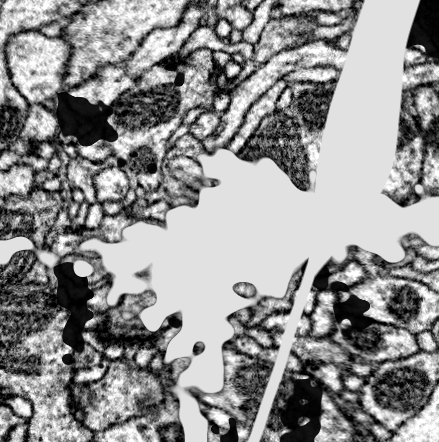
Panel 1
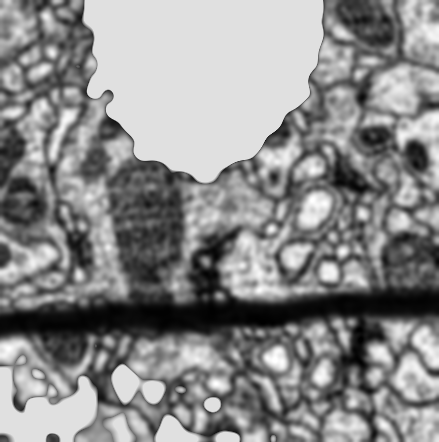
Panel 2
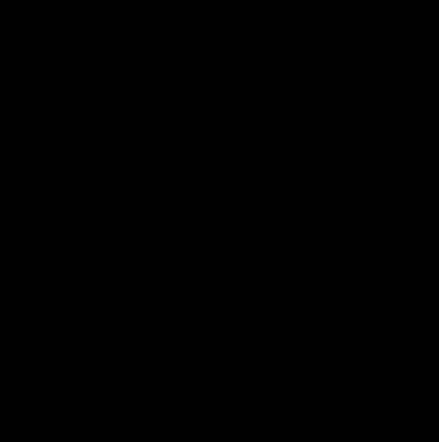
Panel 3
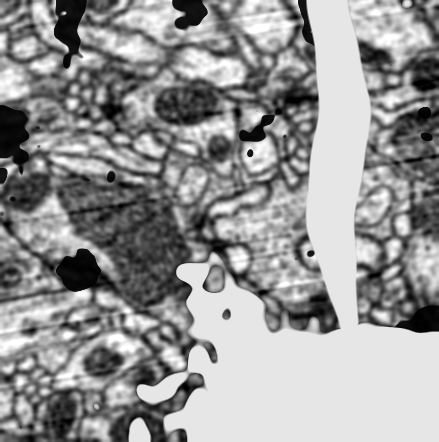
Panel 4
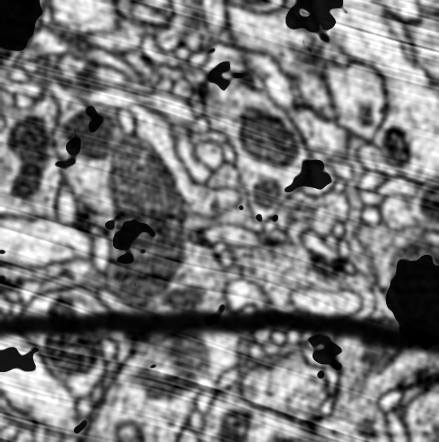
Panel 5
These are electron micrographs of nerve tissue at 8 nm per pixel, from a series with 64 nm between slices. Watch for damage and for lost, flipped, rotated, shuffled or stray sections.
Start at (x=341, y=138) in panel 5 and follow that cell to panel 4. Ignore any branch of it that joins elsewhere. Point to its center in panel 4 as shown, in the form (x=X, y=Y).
(x=190, y=63)

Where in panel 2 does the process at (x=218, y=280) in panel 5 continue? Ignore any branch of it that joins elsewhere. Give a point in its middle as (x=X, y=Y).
(x=142, y=233)

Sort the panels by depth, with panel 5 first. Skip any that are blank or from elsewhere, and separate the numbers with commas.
5, 1, 4, 2

